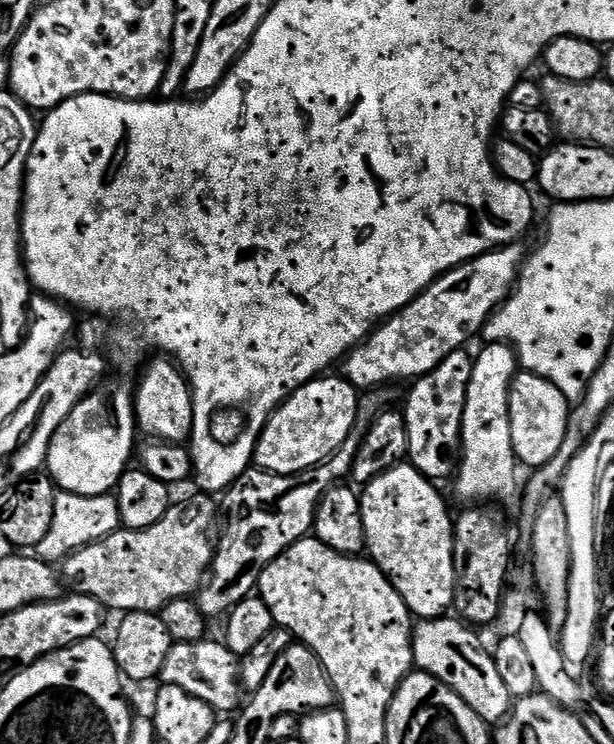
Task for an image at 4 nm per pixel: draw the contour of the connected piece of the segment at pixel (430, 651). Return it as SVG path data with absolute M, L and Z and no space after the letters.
M459 619L420 620L412 630L412 659L419 671L438 678L458 694L489 726L496 726L512 711L514 697L494 666L491 651L480 645L473 629Z

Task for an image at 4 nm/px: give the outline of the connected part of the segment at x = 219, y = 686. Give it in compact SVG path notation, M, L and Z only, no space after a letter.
M205 638L185 644L173 643L170 654L166 654L166 662L162 662L158 680L161 685L169 684L178 686L178 690L186 690L186 694L206 702L217 714L232 714L242 704L238 657L230 651L227 644L219 639L212 639Z

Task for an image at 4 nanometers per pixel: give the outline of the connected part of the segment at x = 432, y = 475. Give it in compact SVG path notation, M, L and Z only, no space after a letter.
M468 350L450 353L445 360L437 366L433 372L419 377L411 385L408 392L408 401L402 405L404 421L406 422L406 434L408 435L408 460L413 468L433 482L441 482L457 471L458 461L462 455L460 443L460 424L464 420L466 410L466 394L470 386L470 374L474 374L474 356Z

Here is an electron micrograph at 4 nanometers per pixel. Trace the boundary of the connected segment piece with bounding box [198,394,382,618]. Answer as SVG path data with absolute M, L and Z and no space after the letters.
M368 394L361 399L360 409L356 415L354 430L350 430L350 438L342 442L342 446L323 464L317 468L311 468L305 472L299 472L297 476L279 476L273 472L265 472L264 469L255 466L249 467L247 472L240 475L236 483L223 493L224 508L222 504L222 516L224 512L224 529L219 529L218 539L214 544L211 569L198 593L198 603L201 611L209 618L223 617L232 611L237 604L249 599L257 591L260 583L260 571L274 558L281 556L286 549L294 546L298 541L305 539L313 531L316 522L316 511L322 502L322 498L332 488L341 483L340 480L352 471L352 463L360 449L360 443L364 441L364 435L368 433L368 425L380 415L382 405L376 394Z

